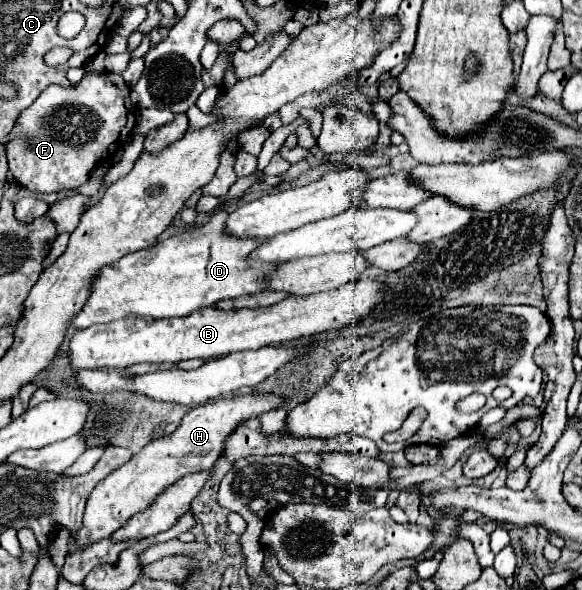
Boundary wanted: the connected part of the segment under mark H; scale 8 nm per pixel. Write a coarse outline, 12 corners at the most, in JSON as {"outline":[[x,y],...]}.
{"outline":[[272,394],[212,400],[90,494],[84,550],[180,478],[212,468],[228,434],[280,408]]}

